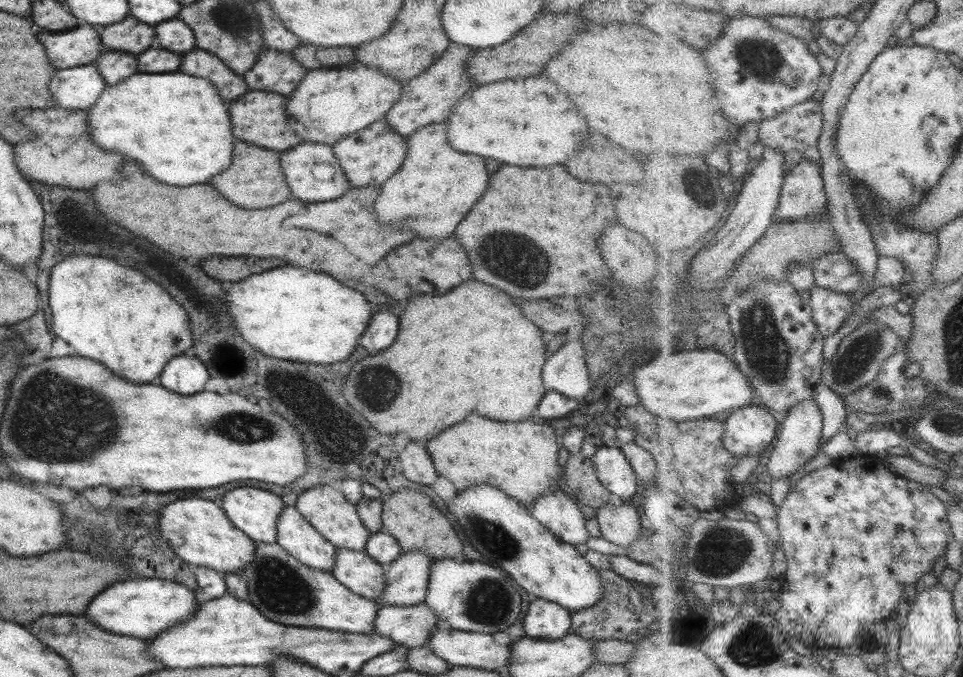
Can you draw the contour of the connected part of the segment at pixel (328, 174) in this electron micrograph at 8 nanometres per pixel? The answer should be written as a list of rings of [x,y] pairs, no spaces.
[[[303,141],[281,153],[281,170],[291,190],[291,196],[303,202],[325,202],[325,200],[335,200],[347,192],[351,186],[331,152],[330,146]]]

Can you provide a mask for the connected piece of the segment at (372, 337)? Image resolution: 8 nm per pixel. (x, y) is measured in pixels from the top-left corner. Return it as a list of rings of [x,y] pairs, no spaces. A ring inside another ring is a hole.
[[[387,310],[372,313],[371,320],[359,338],[361,348],[367,352],[379,352],[391,346],[397,334],[397,316]]]

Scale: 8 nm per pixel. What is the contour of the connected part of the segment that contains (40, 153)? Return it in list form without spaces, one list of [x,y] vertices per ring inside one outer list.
[[[59,107],[47,109],[17,110],[17,120],[33,129],[36,136],[31,140],[13,145],[13,160],[21,176],[31,177],[43,184],[65,186],[65,188],[93,188],[97,182],[115,176],[117,166],[121,168],[123,156],[111,154],[97,148],[88,131],[87,113],[84,110],[69,110]]]

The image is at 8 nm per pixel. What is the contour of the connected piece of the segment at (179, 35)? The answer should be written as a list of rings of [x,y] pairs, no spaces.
[[[178,18],[165,20],[153,28],[157,47],[178,54],[187,53],[195,47],[192,30]]]

